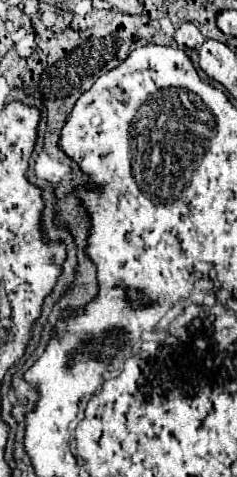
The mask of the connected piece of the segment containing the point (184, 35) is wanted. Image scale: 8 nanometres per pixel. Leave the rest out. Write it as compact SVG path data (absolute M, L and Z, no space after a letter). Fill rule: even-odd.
M183 23L177 33L175 33L175 41L181 47L189 47L189 49L199 49L205 41L205 37L201 35L201 31L193 25L193 23Z

